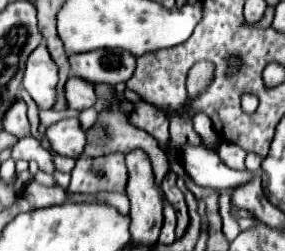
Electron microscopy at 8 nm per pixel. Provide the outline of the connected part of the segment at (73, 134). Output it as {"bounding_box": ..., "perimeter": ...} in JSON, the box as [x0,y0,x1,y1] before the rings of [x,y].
{"bounding_box":[47,119,87,159],"perimeter":[[[63,119],[59,123],[53,123],[47,129],[47,139],[51,147],[65,157],[77,159],[85,153],[87,147],[87,131],[83,129],[79,119]]]}

